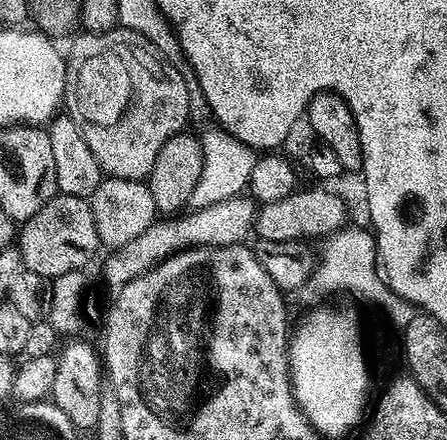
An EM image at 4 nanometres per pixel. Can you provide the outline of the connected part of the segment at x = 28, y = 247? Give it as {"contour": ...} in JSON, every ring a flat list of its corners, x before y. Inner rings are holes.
{"contour":[[56,195,50,198,30,220,19,228,19,247,24,271,42,278,82,270,93,260,97,248,102,247,95,230,95,214,91,214,88,199,83,196]]}

